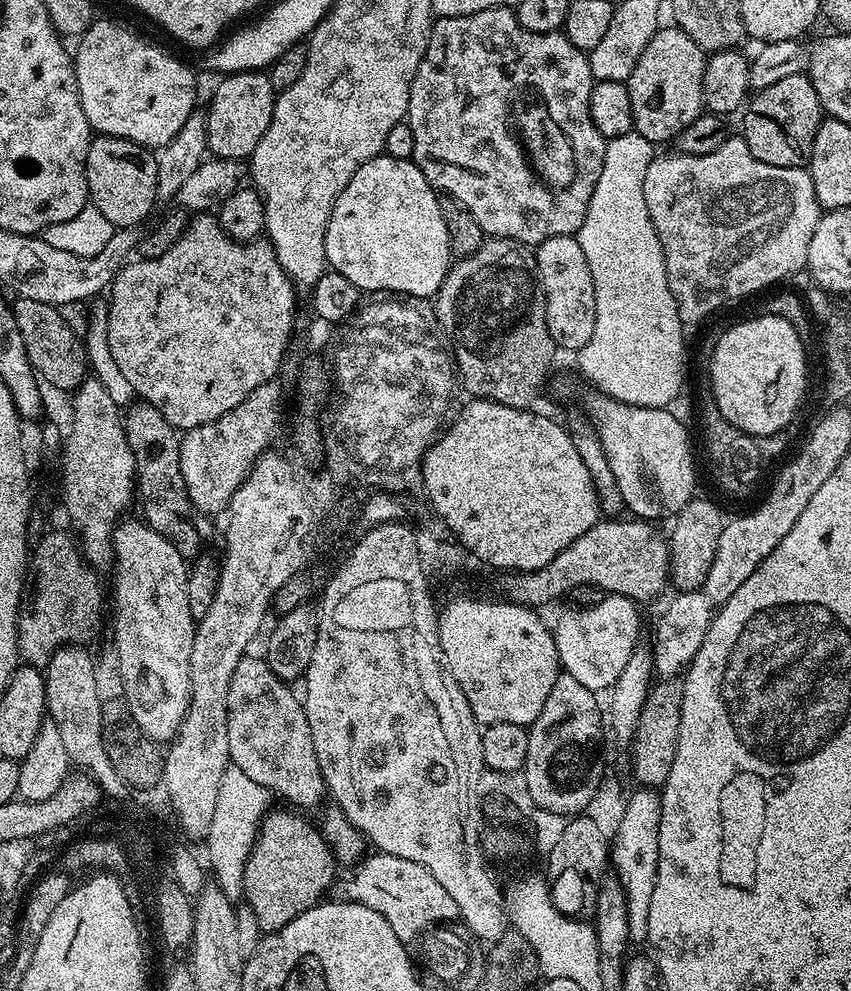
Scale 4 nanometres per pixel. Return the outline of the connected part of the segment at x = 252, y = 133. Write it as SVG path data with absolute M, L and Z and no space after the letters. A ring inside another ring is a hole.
M263 71L254 72L234 72L223 77L224 80L212 92L212 101L206 107L206 115L208 117L208 152L213 157L221 160L236 160L244 162L249 159L254 150L254 146L258 146L258 142L262 142L262 134L266 134L266 126L270 126L270 118L274 114L274 106L276 105L276 97L278 95L272 83Z

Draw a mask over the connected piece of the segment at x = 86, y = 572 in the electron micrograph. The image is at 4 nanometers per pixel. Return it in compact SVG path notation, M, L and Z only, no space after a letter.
M45 531L30 556L31 591L23 601L20 617L16 623L20 660L29 668L44 670L51 656L64 645L90 645L91 640L99 634L100 623L104 620L104 588L96 577L99 576L97 569L85 560L77 537L71 531L68 532Z

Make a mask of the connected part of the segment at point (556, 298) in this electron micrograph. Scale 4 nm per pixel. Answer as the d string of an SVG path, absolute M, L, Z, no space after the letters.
M555 236L546 238L541 244L535 245L536 275L544 297L546 310L546 326L550 330L550 338L554 338L557 349L564 348L572 354L579 353L586 342L594 334L596 321L596 303L594 302L594 278L590 278L590 266L586 266L586 254L582 254L582 246L576 241L575 236Z

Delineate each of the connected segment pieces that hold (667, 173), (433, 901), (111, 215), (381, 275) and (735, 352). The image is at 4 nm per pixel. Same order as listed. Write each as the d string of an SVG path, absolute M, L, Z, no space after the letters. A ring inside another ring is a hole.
M729 135L724 144L718 146L718 150L714 150L714 154L705 156L671 155L657 155L646 170L646 182L644 183L646 210L650 210L654 230L662 242L664 261L666 262L666 278L670 290L674 294L674 302L678 306L680 321L685 326L692 326L699 320L706 319L711 312L718 311L723 304L728 304L731 300L740 300L743 296L752 296L755 292L771 289L772 285L768 280L771 280L774 286L785 281L785 272L791 272L793 268L799 268L803 263L804 254L809 250L810 238L814 238L814 230L820 221L822 209L818 202L818 194L814 194L814 182L810 178L807 167L783 168L782 166L770 166L766 162L758 162L758 158L754 158L754 154L750 154L750 146L746 146L743 135Z
M381 851L374 855L368 866L351 873L350 877L356 882L352 884L352 896L360 896L362 906L382 914L382 918L390 922L390 930L394 930L394 934L405 942L415 941L429 926L439 925L443 921L440 919L444 916L446 893L428 868Z
M97 135L86 154L86 182L90 203L112 223L113 229L136 228L158 204L158 170L153 149L117 136Z
M387 154L375 156L357 170L354 178L350 178L346 190L342 190L342 194L334 202L334 210L326 226L328 268L342 274L342 278L365 293L404 293L407 296L435 297L446 278L452 256L440 202L441 197L436 189L414 161Z
M761 314L728 328L712 348L708 376L712 379L711 403L738 430L755 436L775 436L796 416L808 388L805 341L786 318Z

